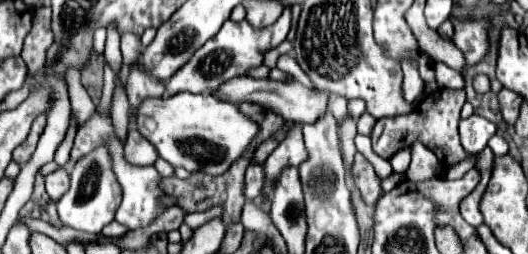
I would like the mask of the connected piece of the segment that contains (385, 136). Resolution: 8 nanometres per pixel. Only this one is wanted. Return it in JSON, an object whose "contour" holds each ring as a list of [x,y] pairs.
{"contour":[[[439,89],[431,95],[427,95],[421,101],[411,115],[399,115],[399,117],[385,117],[379,119],[371,131],[373,151],[383,157],[391,159],[399,149],[405,149],[411,145],[411,141],[421,141],[425,147],[429,147],[443,165],[453,165],[463,159],[463,147],[459,143],[457,133],[457,121],[461,107],[465,103],[465,91],[463,89]]]}

